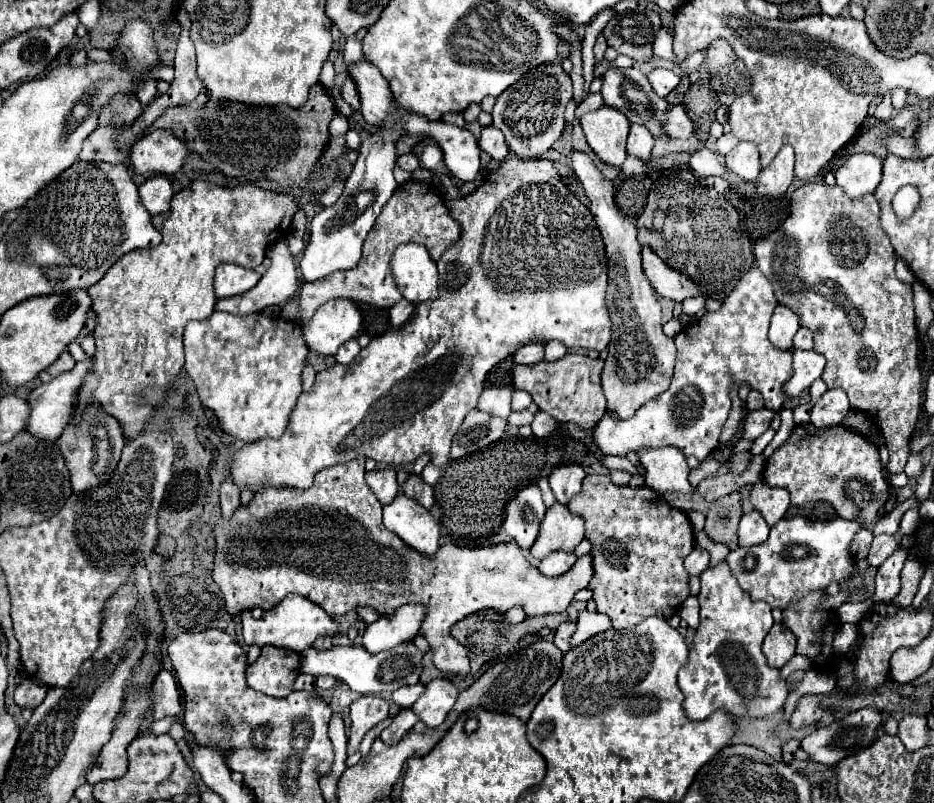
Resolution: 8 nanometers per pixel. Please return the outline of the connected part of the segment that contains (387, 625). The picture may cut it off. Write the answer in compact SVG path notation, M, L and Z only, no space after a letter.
M424 604L400 606L390 616L382 616L364 632L364 646L368 652L382 652L398 646L400 642L414 640L426 616Z

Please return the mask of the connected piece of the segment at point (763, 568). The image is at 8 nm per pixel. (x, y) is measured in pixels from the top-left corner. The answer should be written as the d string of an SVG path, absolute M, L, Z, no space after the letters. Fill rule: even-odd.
M802 516L784 518L770 528L770 538L766 542L762 542L758 546L738 546L736 550L732 550L726 556L726 562L728 562L734 578L738 580L738 584L750 594L752 600L764 600L772 608L784 610L788 604L798 602L798 598L802 598L804 592L828 588L830 582L844 584L846 580L850 580L852 568L854 568L854 558L850 556L848 548L858 530L860 530L860 524L856 520L836 518L836 520L820 522L820 520L808 520ZM798 548L806 548L806 556L802 556Z

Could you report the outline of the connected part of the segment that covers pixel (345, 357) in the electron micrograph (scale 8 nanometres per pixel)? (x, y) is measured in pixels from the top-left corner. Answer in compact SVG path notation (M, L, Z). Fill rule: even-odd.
M354 338L354 340L346 342L346 344L342 344L342 348L336 352L336 362L338 364L350 364L358 356L358 352L360 352L360 344Z

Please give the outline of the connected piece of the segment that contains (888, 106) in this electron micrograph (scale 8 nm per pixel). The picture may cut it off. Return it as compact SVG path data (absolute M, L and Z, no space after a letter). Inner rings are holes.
M887 93L883 96L882 102L878 104L874 116L876 116L878 120L888 120L890 114L892 114L892 110L894 110L894 108L892 108L892 97L890 93Z

